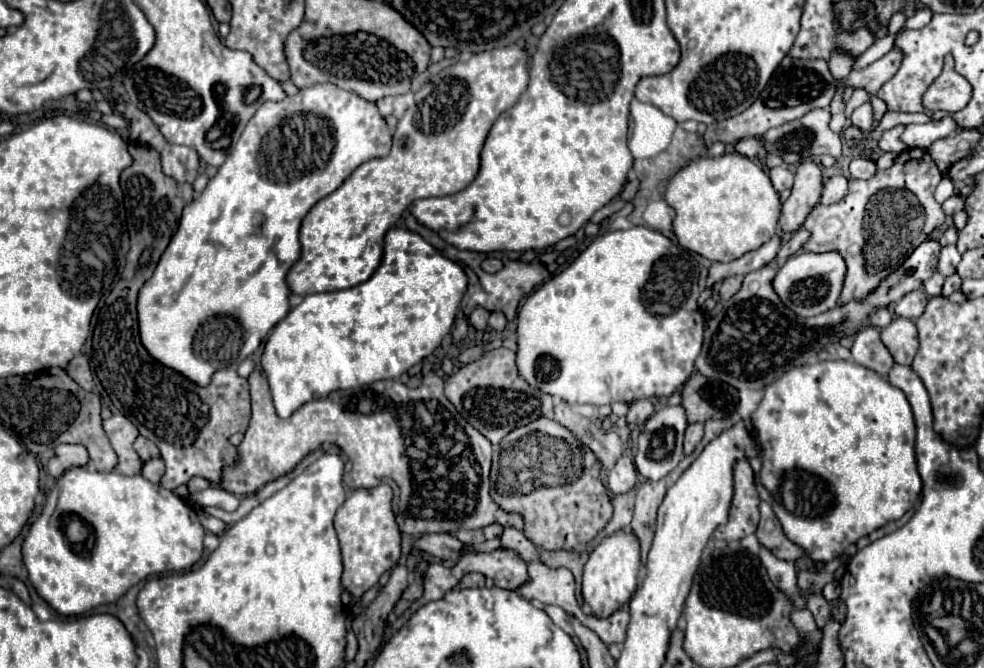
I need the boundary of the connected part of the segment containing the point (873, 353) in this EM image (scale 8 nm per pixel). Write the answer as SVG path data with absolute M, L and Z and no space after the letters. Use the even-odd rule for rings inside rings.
M865 326L857 332L855 342L851 346L851 356L857 364L875 370L883 378L889 374L889 370L895 364L891 352L885 348L885 344L879 338L879 328L875 326Z

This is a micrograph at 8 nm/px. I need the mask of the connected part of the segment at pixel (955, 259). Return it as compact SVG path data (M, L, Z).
M955 244L943 246L943 248L941 248L941 254L939 254L939 272L941 272L943 276L955 274L955 268L957 268L959 260L961 260L961 254L959 254L959 250L957 250Z

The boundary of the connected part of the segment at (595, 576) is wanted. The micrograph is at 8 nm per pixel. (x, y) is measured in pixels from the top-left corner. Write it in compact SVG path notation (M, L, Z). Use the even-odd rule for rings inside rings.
M617 530L611 536L605 536L589 554L589 560L583 570L583 600L591 606L591 614L609 616L629 602L631 594L637 588L637 574L641 566L641 548L633 532Z

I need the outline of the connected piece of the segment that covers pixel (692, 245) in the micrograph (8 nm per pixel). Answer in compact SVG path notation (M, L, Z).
M737 152L687 162L665 184L665 202L675 210L673 234L679 244L713 262L731 262L771 240L781 202L762 166Z

